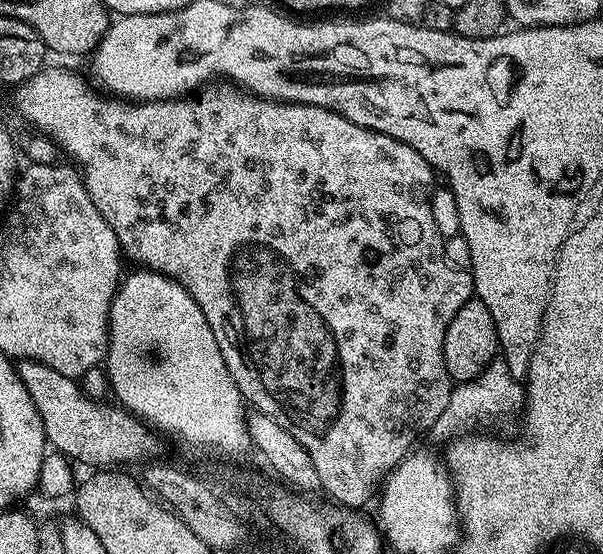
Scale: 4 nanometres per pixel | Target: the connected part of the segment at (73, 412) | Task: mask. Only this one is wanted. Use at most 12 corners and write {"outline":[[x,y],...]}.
{"outline":[[21,360],[44,440],[92,467],[155,458],[161,438],[73,378]]}

